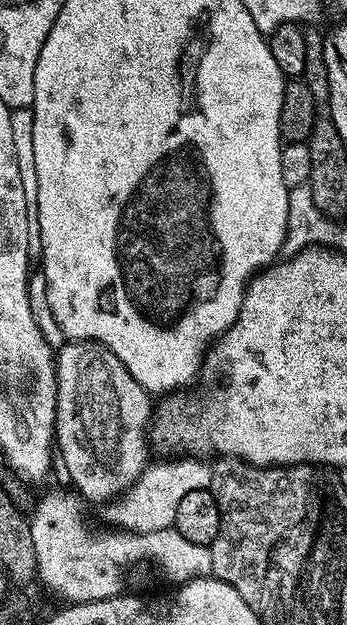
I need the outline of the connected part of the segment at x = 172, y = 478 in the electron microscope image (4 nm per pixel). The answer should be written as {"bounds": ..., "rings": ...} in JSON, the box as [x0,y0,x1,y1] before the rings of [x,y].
{"bounds":[104,454,212,532],"rings":[[[184,454],[179,458],[164,458],[161,464],[149,463],[144,473],[136,479],[127,492],[105,503],[104,516],[109,525],[129,532],[153,532],[173,527],[178,514],[178,505],[190,490],[211,489],[212,464],[207,459]]]}

